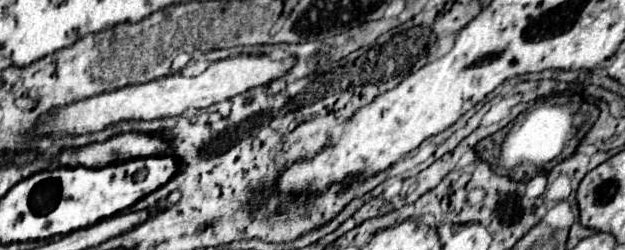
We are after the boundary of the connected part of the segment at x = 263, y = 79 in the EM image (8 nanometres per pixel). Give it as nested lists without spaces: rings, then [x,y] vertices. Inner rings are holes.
[[[236,55],[222,61],[214,61],[204,73],[196,77],[168,75],[150,83],[130,85],[116,89],[112,93],[102,93],[96,97],[88,97],[80,103],[66,105],[62,109],[54,109],[42,117],[36,135],[46,133],[90,133],[100,131],[112,123],[122,119],[162,119],[182,115],[188,109],[204,109],[214,103],[232,99],[250,89],[268,85],[280,77],[284,77],[296,65],[296,57],[290,55],[286,59],[272,59],[268,55]]]

